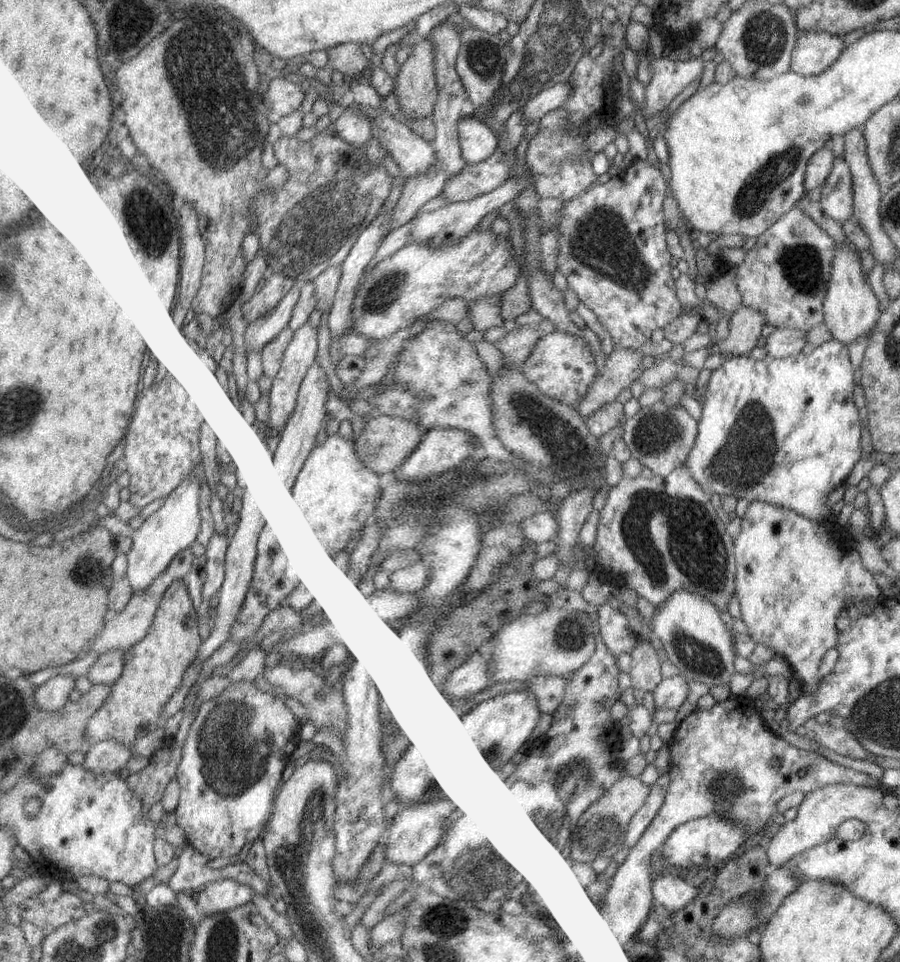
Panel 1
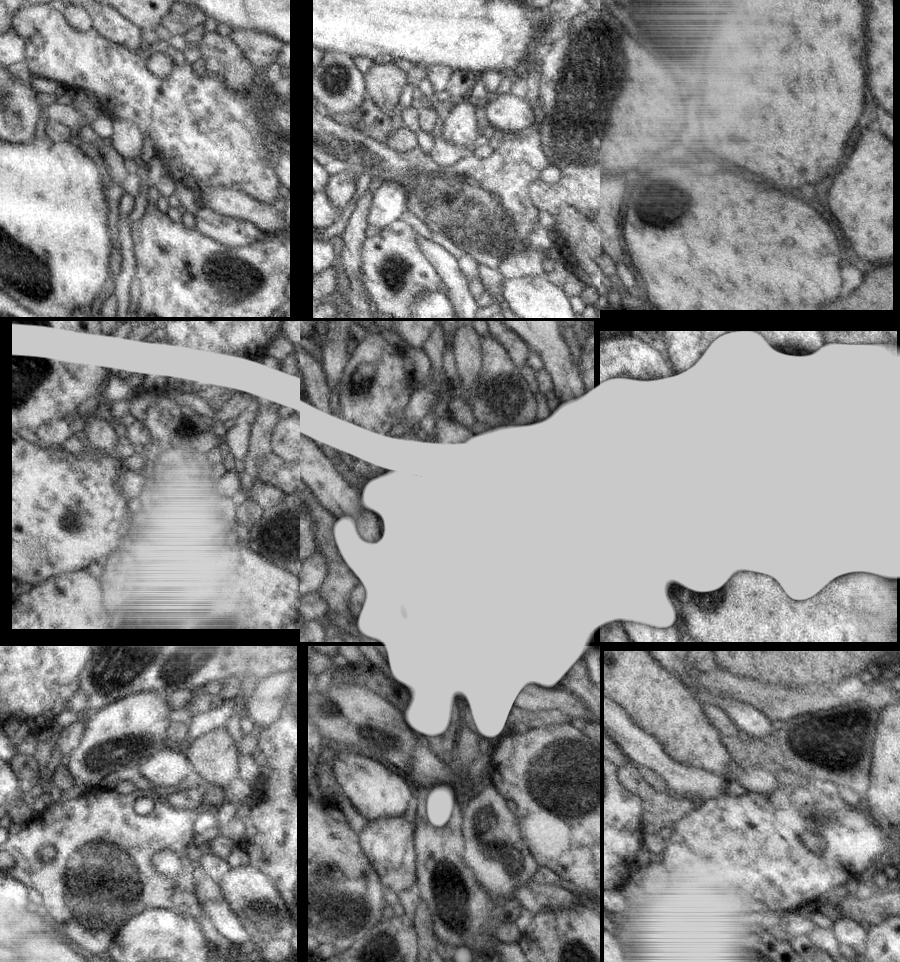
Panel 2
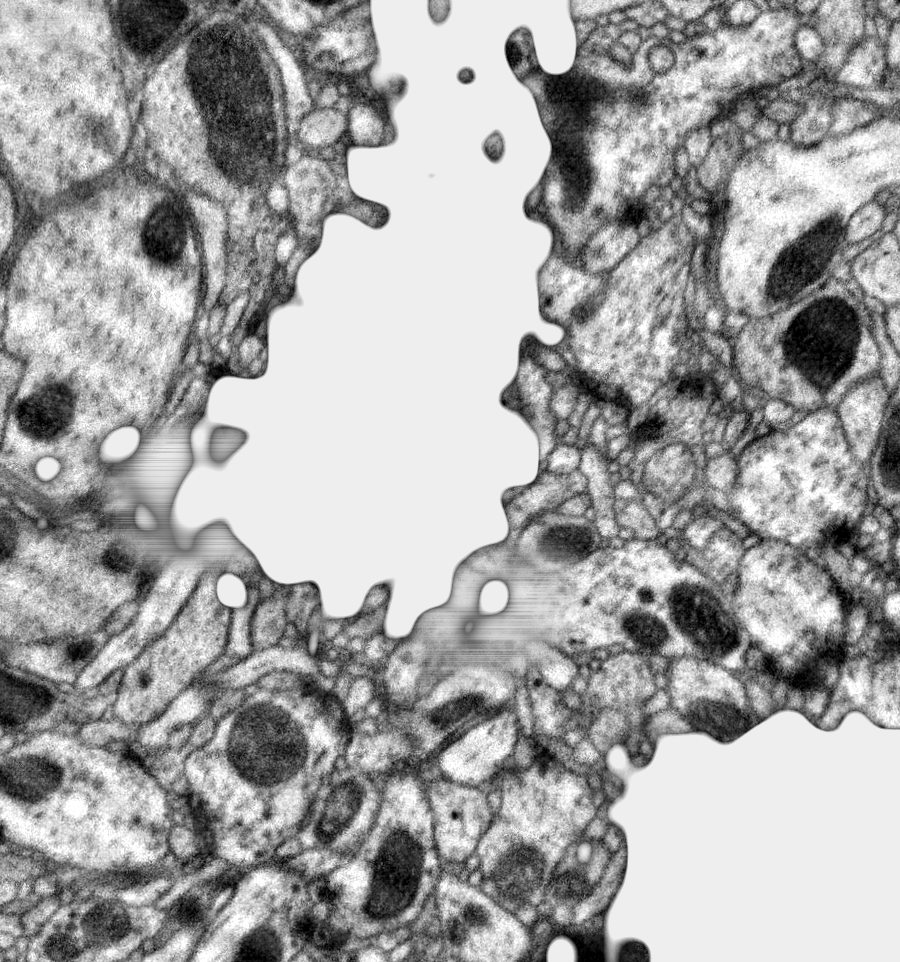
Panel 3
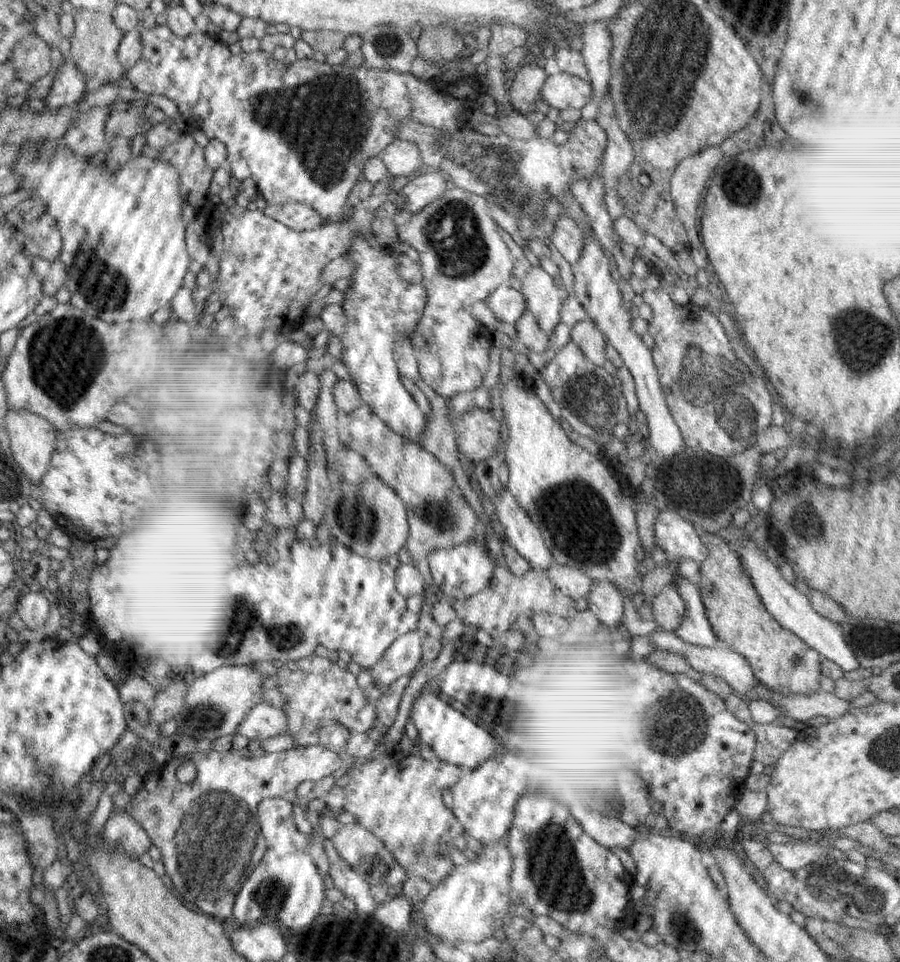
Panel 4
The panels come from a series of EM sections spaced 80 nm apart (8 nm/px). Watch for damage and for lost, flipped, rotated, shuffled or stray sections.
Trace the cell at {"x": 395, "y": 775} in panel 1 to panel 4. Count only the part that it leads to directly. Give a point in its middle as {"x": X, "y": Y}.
{"x": 458, "y": 741}

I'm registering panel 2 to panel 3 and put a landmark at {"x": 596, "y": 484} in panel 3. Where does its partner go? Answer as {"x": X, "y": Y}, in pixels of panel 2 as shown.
{"x": 254, "y": 477}

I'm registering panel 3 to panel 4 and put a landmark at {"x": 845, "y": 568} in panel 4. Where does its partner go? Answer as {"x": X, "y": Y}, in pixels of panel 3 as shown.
{"x": 89, "y": 587}

